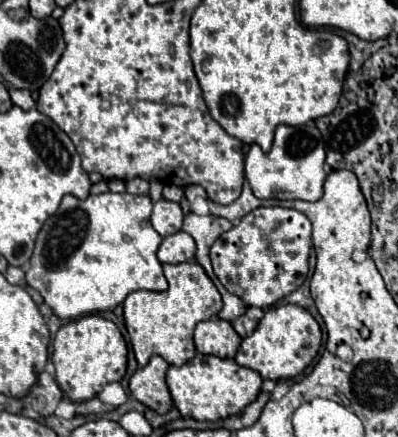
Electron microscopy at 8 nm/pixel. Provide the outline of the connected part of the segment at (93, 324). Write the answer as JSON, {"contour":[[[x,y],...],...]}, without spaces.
{"contour":[[[85,315],[69,321],[57,331],[51,361],[55,365],[55,379],[61,391],[71,401],[79,403],[95,397],[103,385],[123,379],[127,369],[127,343],[113,321],[101,315]]]}

